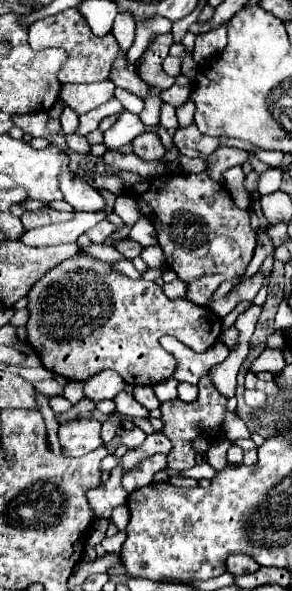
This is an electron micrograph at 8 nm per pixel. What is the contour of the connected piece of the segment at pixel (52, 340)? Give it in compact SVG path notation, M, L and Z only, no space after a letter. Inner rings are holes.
M83 253L73 255L69 261L61 261L57 269L49 269L33 289L27 293L27 339L39 355L45 369L71 381L87 381L89 377L111 369L121 375L129 385L157 385L173 375L173 355L167 353L159 339L171 335L195 353L203 353L215 345L221 335L221 321L209 307L193 305L187 299L167 299L157 283L145 279L129 279L113 271L113 263L105 263Z

